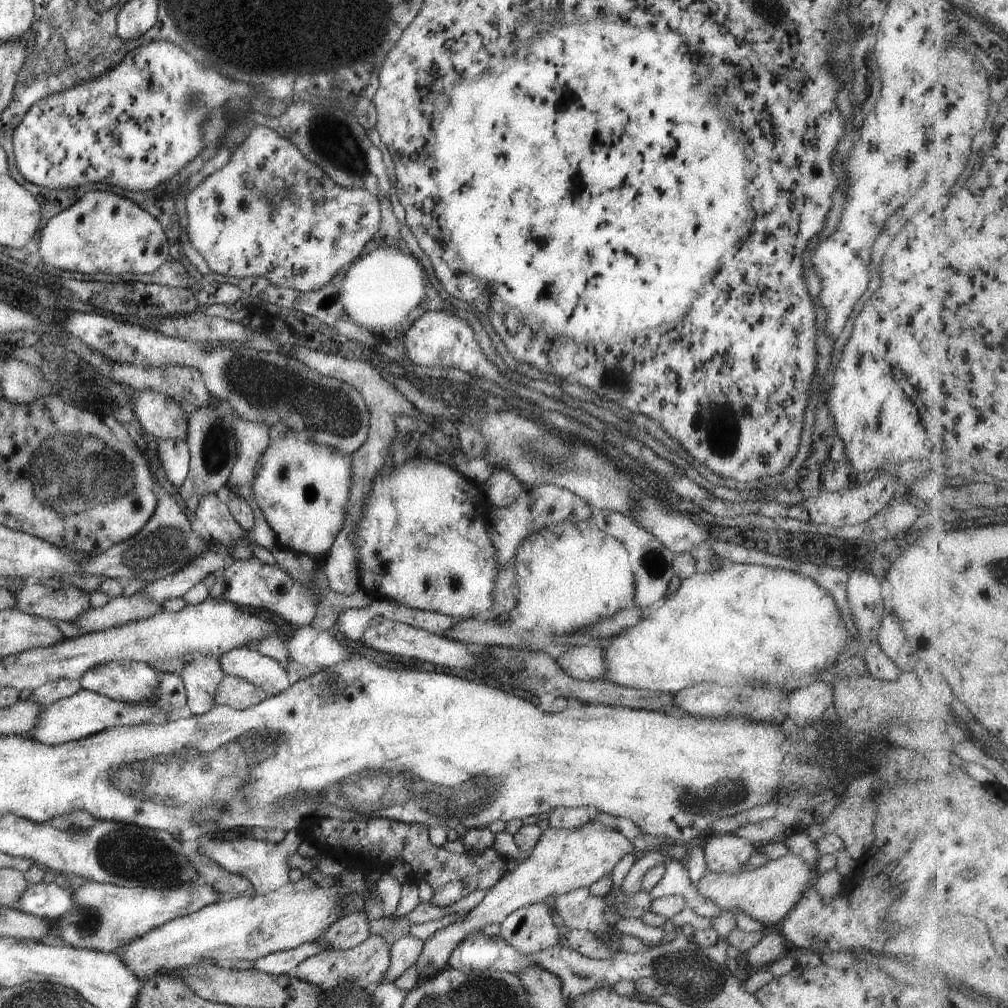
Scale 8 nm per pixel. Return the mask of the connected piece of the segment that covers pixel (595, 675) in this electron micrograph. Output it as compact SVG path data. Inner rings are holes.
M574 646L569 647L561 658L557 658L556 663L563 672L573 678L582 681L601 679L605 672L602 654L602 648L599 646Z

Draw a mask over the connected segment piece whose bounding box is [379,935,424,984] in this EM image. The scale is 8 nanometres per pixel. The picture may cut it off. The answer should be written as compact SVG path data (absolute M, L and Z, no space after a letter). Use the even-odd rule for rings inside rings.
M411 935L398 938L390 944L389 964L379 984L393 982L407 967L413 965L421 952L424 941Z

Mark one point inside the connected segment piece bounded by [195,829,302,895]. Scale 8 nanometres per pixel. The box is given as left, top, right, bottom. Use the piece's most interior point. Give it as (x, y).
(262, 863)

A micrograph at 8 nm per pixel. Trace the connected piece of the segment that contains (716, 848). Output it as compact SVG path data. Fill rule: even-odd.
M727 833L708 835L703 850L705 867L714 873L733 874L742 870L743 861L755 846L743 837Z

